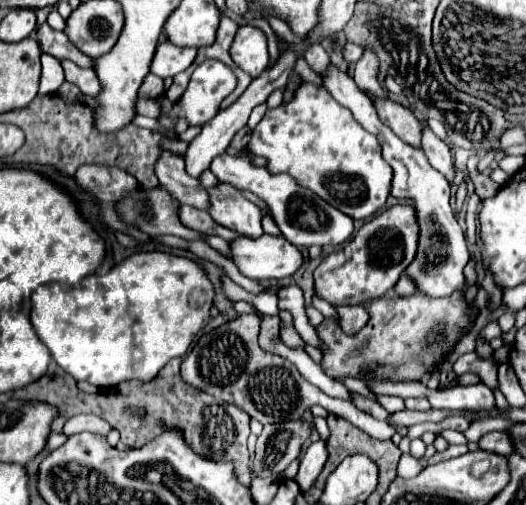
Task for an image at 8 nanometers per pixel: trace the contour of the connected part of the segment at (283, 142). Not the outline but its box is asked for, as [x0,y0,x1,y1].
[247,82,393,220]

